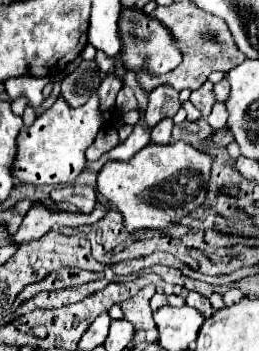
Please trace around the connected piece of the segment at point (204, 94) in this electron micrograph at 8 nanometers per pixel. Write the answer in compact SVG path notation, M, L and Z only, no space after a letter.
M205 81L205 83L199 87L199 91L193 91L193 93L191 93L189 101L191 101L199 111L201 111L203 117L209 117L211 107L213 107L213 103L215 103L213 83L211 83L211 81Z

